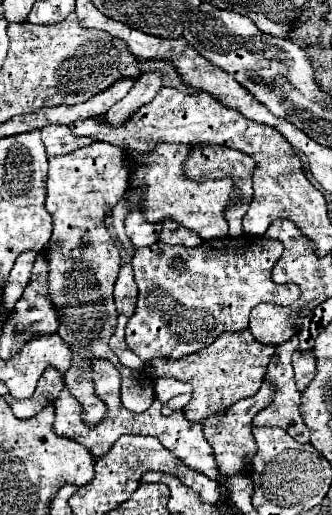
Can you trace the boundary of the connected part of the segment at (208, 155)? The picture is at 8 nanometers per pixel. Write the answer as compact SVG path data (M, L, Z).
M220 144L194 146L190 150L190 156L184 162L184 174L186 174L186 178L190 178L194 182L198 182L200 178L232 176L232 182L234 182L234 188L236 188L236 198L240 198L240 202L230 202L230 206L226 206L226 212L224 212L226 220L230 222L230 236L240 236L242 234L242 218L244 218L244 214L250 206L250 200L252 200L252 174L254 174L254 168L256 168L256 162L254 162L252 156L248 156L240 150L220 146Z

